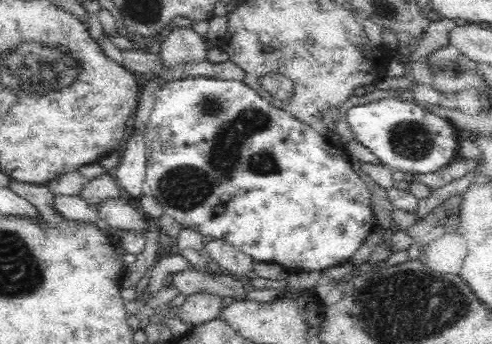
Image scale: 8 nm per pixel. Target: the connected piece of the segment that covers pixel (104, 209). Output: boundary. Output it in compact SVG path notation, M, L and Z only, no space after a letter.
M123 197L101 201L97 205L98 216L110 227L118 227L129 233L144 234L147 231L146 216L141 209L127 204Z

